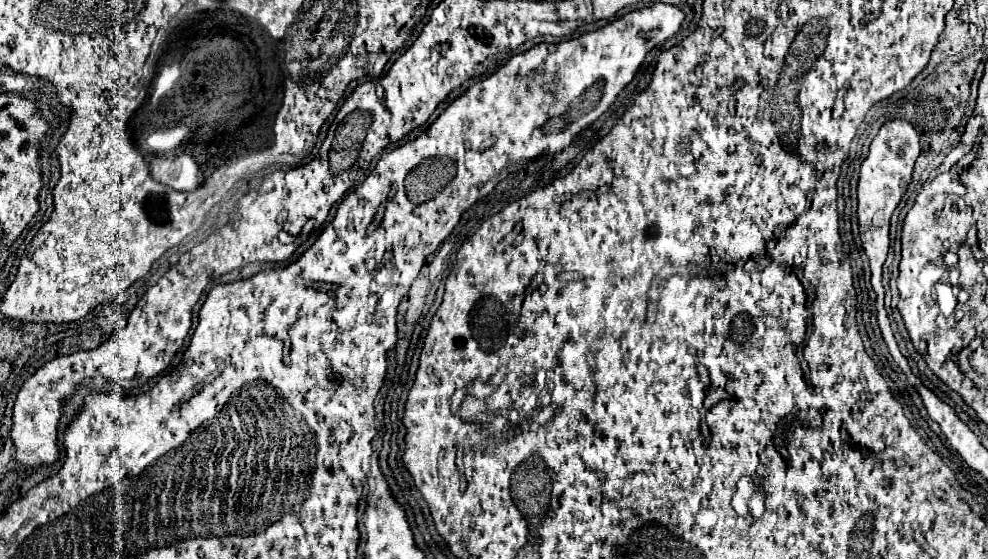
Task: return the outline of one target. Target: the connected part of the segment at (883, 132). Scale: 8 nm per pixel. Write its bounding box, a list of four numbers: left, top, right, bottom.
[858,118,920,330]

